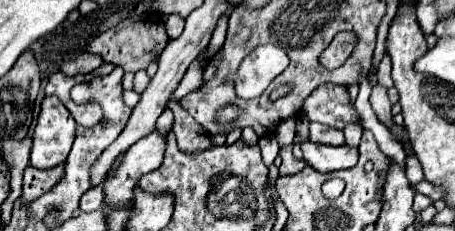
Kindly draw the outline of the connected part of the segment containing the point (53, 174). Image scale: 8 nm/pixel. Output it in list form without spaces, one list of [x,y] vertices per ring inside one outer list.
[[[31,165],[25,169],[23,175],[23,195],[21,195],[21,205],[27,205],[47,193],[59,179],[63,177],[63,165],[57,169],[33,169]]]

